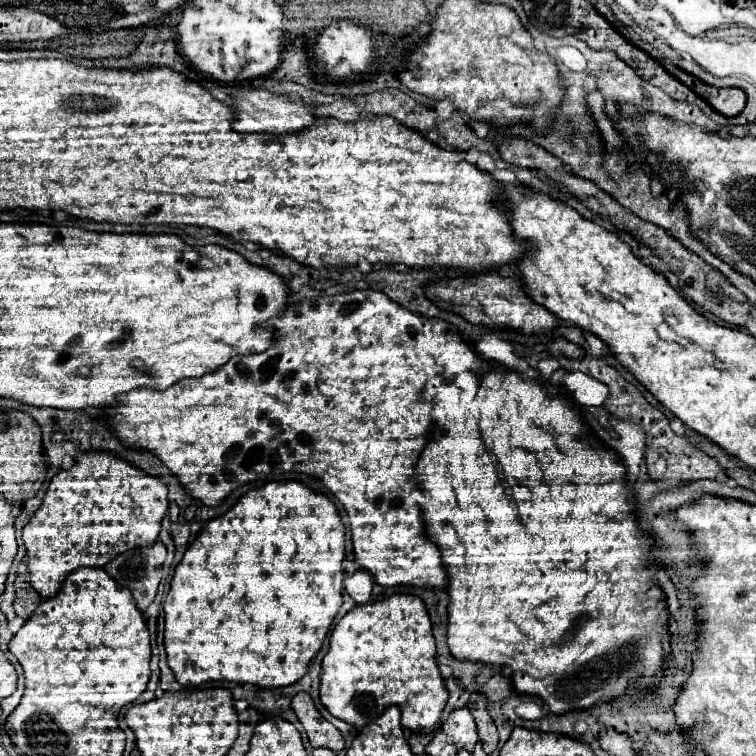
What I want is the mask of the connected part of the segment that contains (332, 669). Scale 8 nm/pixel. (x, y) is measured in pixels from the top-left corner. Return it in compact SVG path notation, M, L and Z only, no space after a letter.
M393 594L373 604L359 604L349 610L333 628L329 652L323 658L321 668L321 702L323 706L343 722L353 726L365 726L377 720L387 706L401 708L401 724L411 732L433 730L447 706L449 692L439 674L435 662L435 638L431 634L431 620L421 598L413 594Z

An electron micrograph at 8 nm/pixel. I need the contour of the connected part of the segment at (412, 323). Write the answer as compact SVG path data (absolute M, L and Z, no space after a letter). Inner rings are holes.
M359 290L359 292L349 292L349 294L339 294L339 296L325 296L325 298L315 298L315 300L303 300L299 304L291 304L283 316L277 316L269 322L275 332L277 340L271 350L265 350L261 354L251 354L251 356L235 356L219 368L217 372L205 374L201 378L189 378L181 380L167 390L131 390L129 396L121 396L121 404L117 408L109 408L107 416L111 420L111 426L115 428L117 436L125 446L133 448L145 448L159 456L165 466L201 500L205 506L217 506L221 500L235 490L239 484L251 482L251 480L263 480L271 472L305 472L313 474L323 480L323 484L331 490L331 494L337 496L337 500L345 506L349 518L351 518L351 528L353 528L353 548L355 548L355 562L367 570L371 576L375 576L377 584L381 586L395 586L395 584L409 584L409 586L425 586L425 588L437 588L437 586L447 586L447 570L441 560L441 550L439 546L425 534L425 526L421 520L421 506L403 494L403 488L397 486L397 482L411 482L411 486L417 486L417 476L415 476L415 466L417 460L431 440L431 432L435 430L435 418L433 418L433 406L423 398L423 388L429 376L435 374L447 374L447 378L457 378L459 374L463 376L473 376L477 370L487 370L487 360L481 360L473 346L455 330L451 324L445 324L435 318L419 316L409 312L407 308L399 306L397 302L389 300L383 292L375 290Z

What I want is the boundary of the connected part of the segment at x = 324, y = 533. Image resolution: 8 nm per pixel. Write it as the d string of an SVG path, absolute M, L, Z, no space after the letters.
M281 480L281 482L265 482L259 488L249 490L239 498L239 502L227 510L223 516L217 516L205 524L205 528L199 532L199 536L191 542L185 556L175 568L175 576L171 580L169 594L165 598L163 610L165 610L165 650L167 650L167 664L173 670L175 678L183 686L199 686L203 682L211 680L229 680L239 684L255 684L261 688L279 688L289 686L297 682L305 670L309 660L321 650L323 640L333 624L335 614L339 612L343 600L343 560L345 560L345 526L339 518L337 508L333 502L321 494L309 488L303 482L297 480Z

